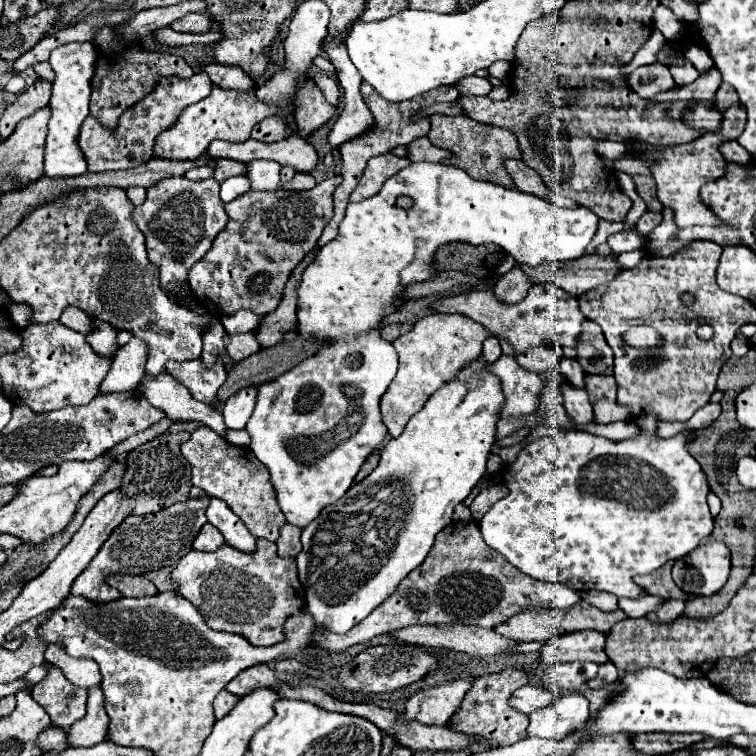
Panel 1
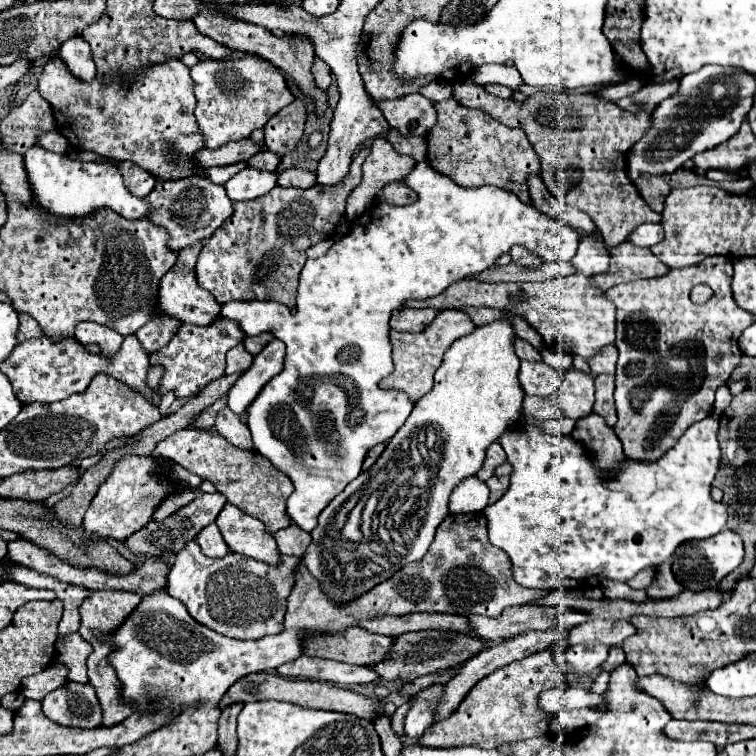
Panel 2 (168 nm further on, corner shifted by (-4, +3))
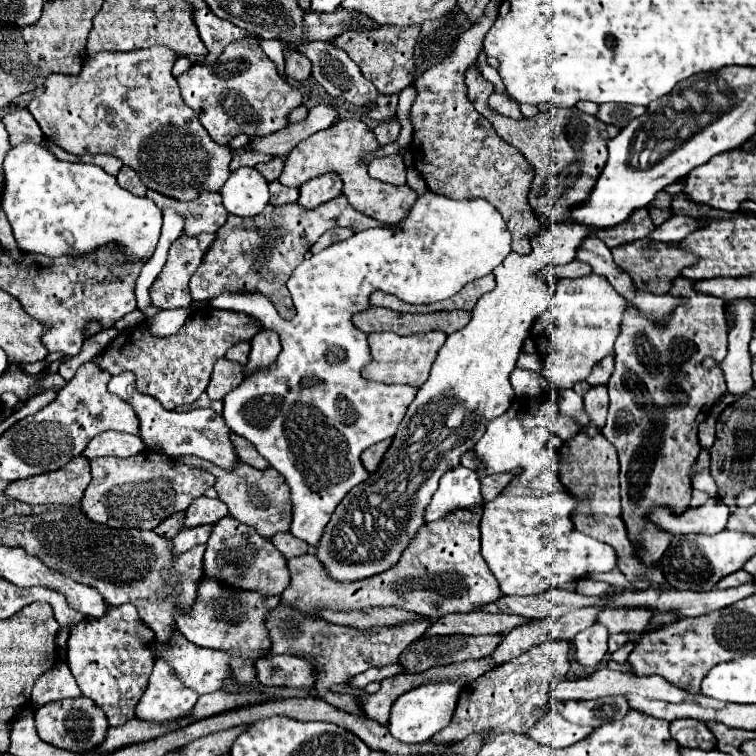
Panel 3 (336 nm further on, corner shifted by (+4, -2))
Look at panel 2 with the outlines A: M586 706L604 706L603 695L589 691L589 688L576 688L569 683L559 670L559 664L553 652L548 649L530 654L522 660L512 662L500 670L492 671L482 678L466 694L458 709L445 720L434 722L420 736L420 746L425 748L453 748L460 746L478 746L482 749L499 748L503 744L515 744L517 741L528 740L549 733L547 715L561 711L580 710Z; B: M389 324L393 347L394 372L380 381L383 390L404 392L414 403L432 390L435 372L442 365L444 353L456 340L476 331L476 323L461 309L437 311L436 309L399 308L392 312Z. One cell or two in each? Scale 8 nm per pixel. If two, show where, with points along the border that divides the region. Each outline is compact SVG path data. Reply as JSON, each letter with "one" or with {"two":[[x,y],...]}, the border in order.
{"A":{"two":[[569,683],[564,688],[555,686],[545,689],[537,697],[536,702],[546,715]]},"B":{"two":[[438,311],[429,323],[418,332],[391,330]]}}

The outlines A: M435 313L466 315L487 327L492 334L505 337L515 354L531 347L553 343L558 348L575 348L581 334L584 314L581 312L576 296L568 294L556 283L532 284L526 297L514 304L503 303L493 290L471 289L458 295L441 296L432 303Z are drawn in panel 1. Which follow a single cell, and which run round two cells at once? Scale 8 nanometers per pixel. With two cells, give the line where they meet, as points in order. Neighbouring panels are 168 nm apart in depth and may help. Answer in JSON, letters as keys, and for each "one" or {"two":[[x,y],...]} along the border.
{"A":"one"}

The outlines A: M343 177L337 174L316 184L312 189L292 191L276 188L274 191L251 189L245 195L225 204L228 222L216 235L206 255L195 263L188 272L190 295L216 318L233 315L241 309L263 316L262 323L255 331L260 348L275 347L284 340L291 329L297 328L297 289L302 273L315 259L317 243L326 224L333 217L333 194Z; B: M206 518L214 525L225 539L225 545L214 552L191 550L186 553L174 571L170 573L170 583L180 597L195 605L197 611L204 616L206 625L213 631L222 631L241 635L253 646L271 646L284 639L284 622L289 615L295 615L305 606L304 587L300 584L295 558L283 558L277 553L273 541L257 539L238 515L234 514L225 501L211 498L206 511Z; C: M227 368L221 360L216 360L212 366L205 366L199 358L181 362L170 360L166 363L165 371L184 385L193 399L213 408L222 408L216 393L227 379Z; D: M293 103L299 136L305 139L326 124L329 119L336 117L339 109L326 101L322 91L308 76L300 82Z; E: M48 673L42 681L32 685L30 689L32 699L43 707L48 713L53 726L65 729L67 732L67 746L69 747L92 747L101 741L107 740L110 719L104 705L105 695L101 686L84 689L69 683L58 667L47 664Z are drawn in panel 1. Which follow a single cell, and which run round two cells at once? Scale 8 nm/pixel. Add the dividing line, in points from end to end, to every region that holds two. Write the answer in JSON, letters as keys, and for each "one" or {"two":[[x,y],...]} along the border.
{"A":{"two":[[315,251],[311,251],[293,269],[278,305],[263,316]]},"B":{"two":[[257,539],[256,549],[250,553],[244,553],[227,543],[225,544]]},"C":"one","D":"one","E":{"two":[[87,690],[85,715],[73,723],[66,731]]}}

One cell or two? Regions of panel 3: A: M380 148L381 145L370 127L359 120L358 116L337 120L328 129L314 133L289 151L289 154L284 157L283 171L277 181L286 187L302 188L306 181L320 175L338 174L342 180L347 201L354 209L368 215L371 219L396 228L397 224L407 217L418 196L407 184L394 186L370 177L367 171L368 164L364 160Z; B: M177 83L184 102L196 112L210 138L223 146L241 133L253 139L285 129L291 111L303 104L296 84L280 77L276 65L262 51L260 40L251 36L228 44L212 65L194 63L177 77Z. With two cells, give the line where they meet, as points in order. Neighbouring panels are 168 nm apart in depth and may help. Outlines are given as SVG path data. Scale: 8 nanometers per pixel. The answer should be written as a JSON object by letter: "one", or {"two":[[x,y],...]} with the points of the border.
{"A":"one","B":"one"}

